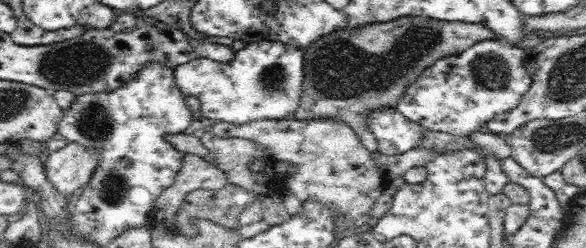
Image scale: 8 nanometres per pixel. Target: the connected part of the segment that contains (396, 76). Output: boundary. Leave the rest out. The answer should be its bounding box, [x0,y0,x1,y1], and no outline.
[292,16,498,152]

